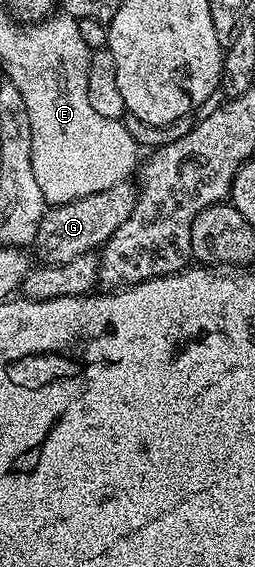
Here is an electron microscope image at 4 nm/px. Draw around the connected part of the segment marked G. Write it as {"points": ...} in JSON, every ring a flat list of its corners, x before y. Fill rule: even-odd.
{"points":[[125,181,102,193,90,193,90,197,82,197,73,203,49,206,38,225,34,244,35,258,41,264,62,265,66,261,74,261,74,257,82,253,103,247,114,229,118,229,118,225,122,225,122,221,126,221,126,217,134,213,138,191,130,184,131,182]]}

